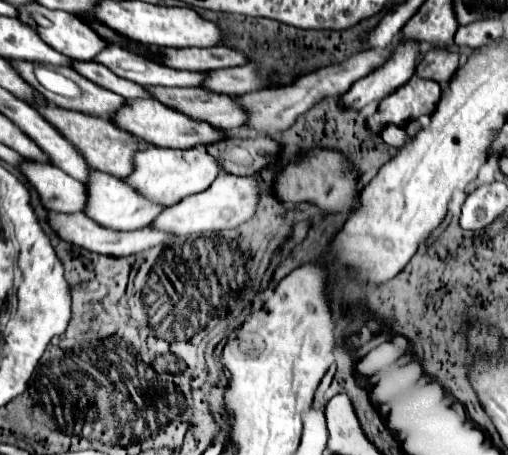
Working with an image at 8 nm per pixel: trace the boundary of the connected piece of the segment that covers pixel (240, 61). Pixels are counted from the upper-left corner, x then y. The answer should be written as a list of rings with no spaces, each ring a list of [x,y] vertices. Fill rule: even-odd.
[[[211,46],[211,48],[161,48],[163,60],[159,64],[165,64],[175,70],[191,70],[191,72],[209,72],[209,70],[219,70],[219,68],[229,68],[229,66],[243,66],[247,58],[233,48],[223,48],[223,46]]]

